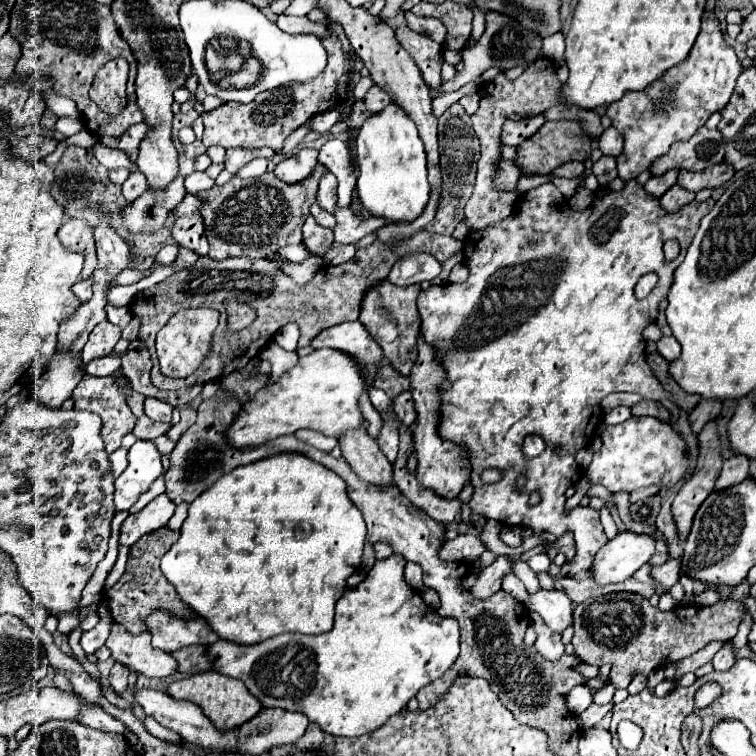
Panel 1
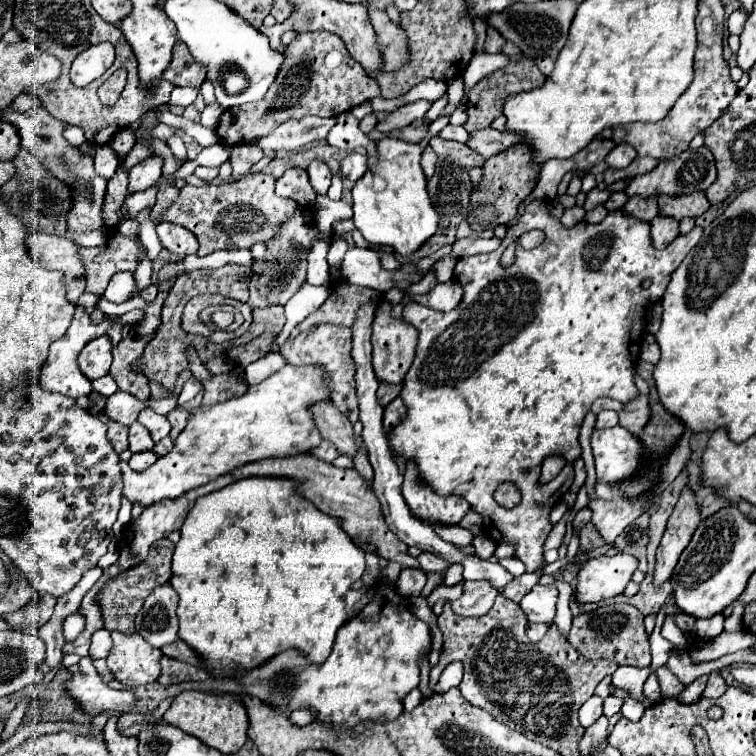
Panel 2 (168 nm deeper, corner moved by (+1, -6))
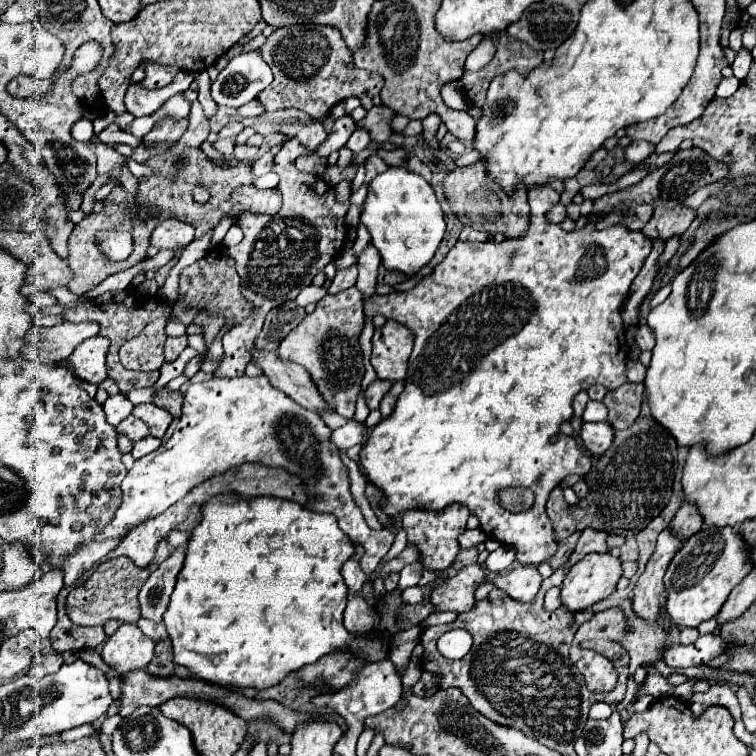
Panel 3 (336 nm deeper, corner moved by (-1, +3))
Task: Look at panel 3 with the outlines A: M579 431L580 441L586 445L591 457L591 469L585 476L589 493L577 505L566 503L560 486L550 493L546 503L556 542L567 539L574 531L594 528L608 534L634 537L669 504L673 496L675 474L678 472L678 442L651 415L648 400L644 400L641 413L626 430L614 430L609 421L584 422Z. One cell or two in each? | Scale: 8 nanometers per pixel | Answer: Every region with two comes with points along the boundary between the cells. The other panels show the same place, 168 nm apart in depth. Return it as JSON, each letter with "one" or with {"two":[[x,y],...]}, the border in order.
{"A":{"two":[[615,430],[609,447],[601,454],[592,456]]}}

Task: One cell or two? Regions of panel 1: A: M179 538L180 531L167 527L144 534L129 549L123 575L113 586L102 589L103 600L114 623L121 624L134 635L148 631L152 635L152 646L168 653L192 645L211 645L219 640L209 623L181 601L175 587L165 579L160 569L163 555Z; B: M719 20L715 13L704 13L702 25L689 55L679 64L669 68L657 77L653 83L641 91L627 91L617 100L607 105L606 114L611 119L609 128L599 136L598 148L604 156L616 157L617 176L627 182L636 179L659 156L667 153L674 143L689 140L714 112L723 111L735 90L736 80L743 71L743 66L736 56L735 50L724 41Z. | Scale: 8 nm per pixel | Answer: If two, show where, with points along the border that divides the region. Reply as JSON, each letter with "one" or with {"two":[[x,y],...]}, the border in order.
{"A":{"two":[[199,618],[183,619],[171,616],[163,610],[155,610],[145,620],[148,630]]},"B":{"two":[[612,126],[623,138],[623,147],[615,156]]}}

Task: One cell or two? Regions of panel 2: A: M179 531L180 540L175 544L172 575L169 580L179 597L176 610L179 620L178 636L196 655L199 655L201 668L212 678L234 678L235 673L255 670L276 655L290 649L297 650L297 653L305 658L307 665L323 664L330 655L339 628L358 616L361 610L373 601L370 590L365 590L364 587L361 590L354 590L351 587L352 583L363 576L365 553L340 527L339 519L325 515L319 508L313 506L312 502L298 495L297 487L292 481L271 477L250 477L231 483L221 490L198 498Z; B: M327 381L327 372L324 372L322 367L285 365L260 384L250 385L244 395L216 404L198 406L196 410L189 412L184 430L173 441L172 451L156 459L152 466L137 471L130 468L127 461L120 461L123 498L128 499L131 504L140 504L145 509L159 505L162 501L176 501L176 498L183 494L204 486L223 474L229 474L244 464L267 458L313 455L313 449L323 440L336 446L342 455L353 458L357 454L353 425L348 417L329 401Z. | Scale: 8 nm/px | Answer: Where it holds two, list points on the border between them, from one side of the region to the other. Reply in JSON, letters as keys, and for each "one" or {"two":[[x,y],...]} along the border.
{"A":"one","B":{"two":[[328,401],[319,399],[308,408],[316,430],[323,439]]}}

